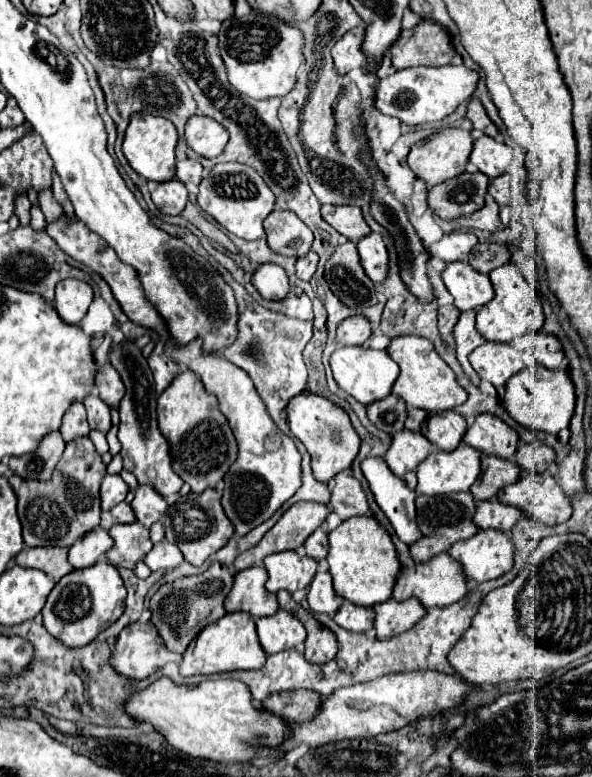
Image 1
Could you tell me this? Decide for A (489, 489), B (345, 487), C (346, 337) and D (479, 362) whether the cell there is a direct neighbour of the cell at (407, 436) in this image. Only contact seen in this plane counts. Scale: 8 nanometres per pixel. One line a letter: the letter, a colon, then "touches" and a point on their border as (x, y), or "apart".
A: apart
B: apart
C: apart
D: apart

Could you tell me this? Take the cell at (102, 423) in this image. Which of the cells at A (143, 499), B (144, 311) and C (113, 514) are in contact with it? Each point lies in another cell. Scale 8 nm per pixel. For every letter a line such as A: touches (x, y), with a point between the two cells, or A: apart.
A: apart
B: apart
C: apart

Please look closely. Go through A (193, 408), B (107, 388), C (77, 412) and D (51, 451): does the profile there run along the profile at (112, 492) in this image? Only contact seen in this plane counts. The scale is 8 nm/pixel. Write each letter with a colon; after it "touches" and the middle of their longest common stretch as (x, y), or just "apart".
A: apart
B: apart
C: apart
D: apart

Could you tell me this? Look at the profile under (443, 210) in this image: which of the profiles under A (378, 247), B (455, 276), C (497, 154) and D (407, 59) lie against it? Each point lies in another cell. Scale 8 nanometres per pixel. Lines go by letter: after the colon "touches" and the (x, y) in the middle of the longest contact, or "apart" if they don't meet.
A: apart
B: apart
C: touches (484, 174)
D: apart

